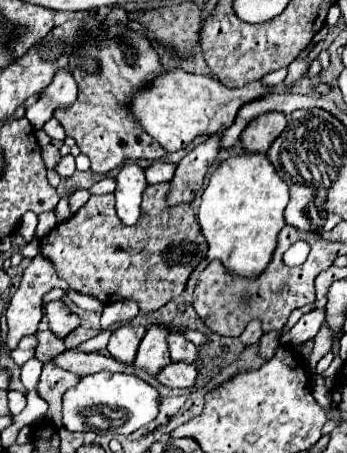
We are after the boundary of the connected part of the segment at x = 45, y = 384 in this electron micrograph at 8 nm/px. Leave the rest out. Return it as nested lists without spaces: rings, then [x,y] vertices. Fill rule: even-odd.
[[[47,362],[43,366],[43,372],[41,372],[41,378],[39,378],[39,394],[43,400],[49,402],[49,412],[47,412],[47,418],[57,426],[61,428],[61,396],[67,388],[71,386],[77,386],[81,380],[81,376],[73,376],[73,372],[69,370],[63,370],[51,362]]]

